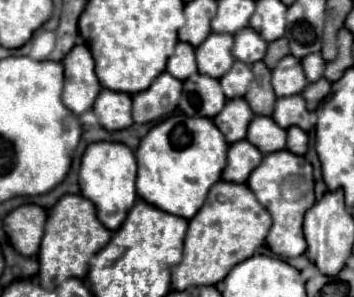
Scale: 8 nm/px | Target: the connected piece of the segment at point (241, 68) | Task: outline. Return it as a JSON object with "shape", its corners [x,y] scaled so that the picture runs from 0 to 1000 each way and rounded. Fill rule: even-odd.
{"shape":[[[661,205],[650,239],[633,259],[621,259],[621,286],[627,286],[633,320],[644,333],[689,327],[706,273],[712,273],[712,232],[695,212],[678,212],[678,205]]]}

